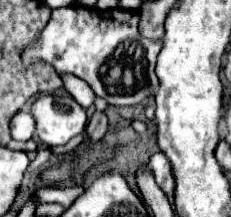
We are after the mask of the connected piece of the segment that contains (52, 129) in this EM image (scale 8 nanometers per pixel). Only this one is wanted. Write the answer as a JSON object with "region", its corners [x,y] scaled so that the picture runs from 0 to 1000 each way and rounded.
{"region":[[[277,410],[234,438],[182,438],[139,484],[156,613],[199,668],[286,668],[312,631],[364,613],[372,521]]]}

